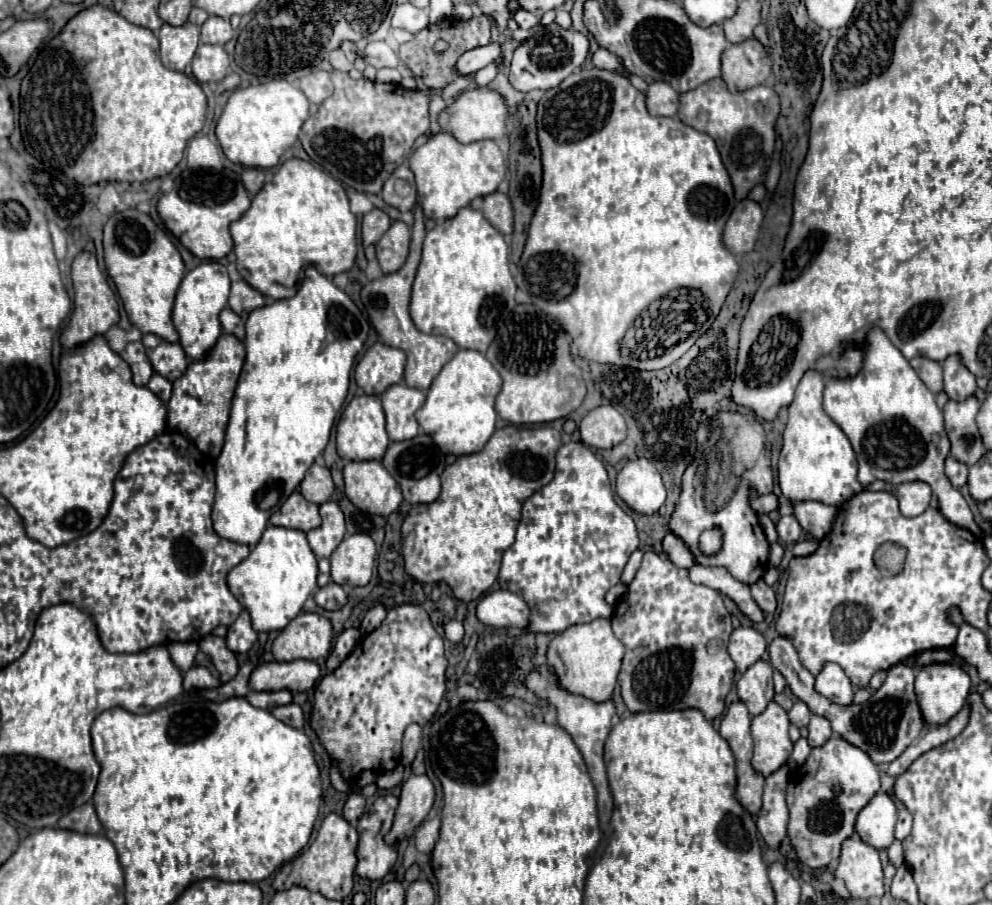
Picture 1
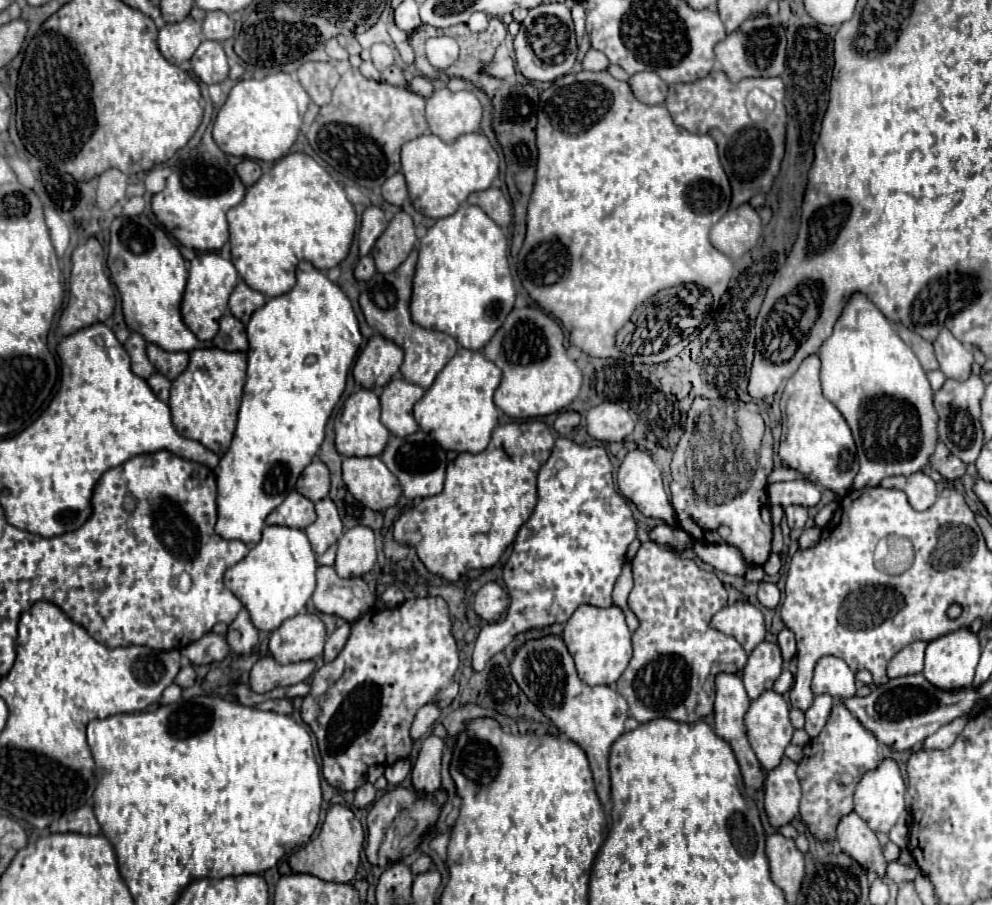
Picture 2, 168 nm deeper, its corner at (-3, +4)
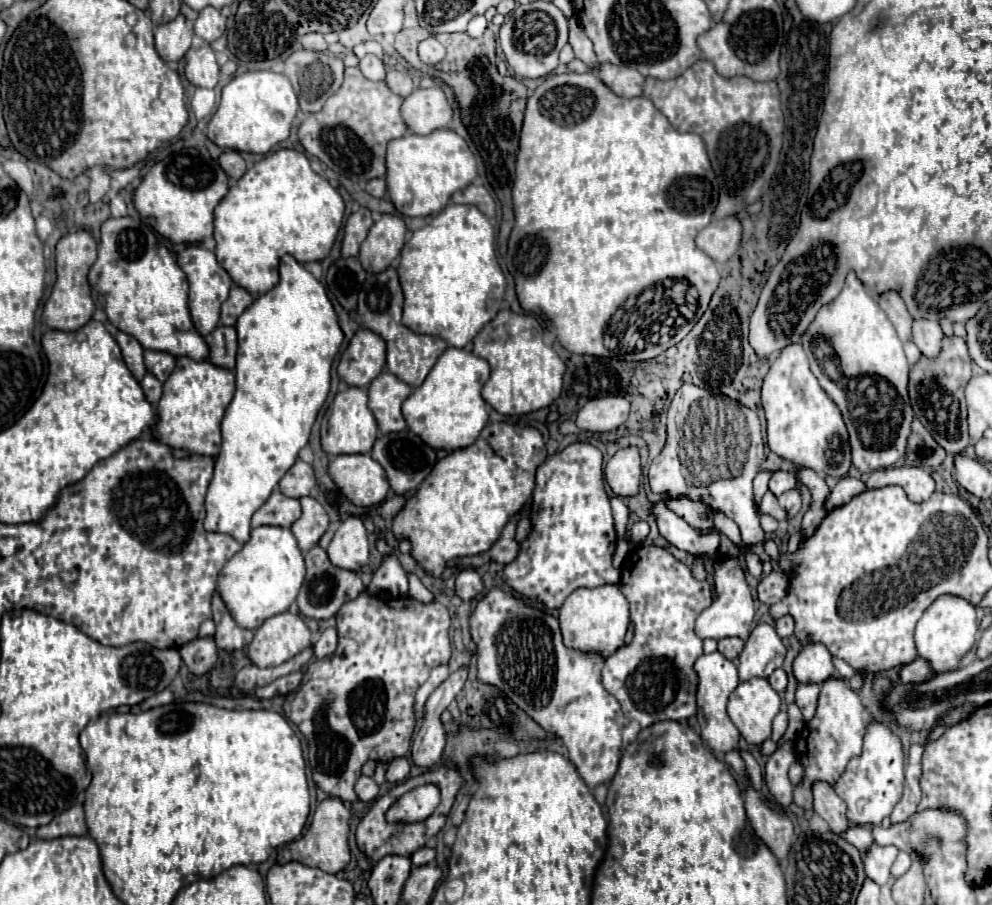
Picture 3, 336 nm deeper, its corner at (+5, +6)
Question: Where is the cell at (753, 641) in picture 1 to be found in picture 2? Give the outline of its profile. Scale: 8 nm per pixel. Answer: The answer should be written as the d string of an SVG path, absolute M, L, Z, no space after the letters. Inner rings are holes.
M736 600L734 604L728 604L716 612L710 626L722 634L734 636L746 652L752 652L766 636L762 612L746 600Z

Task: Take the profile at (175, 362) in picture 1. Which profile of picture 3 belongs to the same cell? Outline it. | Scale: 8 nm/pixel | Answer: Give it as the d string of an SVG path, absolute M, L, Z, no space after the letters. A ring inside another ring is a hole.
M144 350L144 362L148 366L148 372L154 374L160 382L166 382L170 372L174 370L176 358L168 352L156 352L156 350Z

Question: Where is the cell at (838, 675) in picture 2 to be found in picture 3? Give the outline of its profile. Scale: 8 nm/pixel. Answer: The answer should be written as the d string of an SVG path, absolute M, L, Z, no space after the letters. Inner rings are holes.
M808 644L794 660L794 676L800 684L822 684L836 676L830 652L824 644Z

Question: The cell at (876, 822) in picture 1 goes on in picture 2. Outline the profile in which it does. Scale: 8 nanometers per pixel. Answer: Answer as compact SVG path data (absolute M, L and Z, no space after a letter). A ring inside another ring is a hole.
M884 758L876 770L870 770L862 776L854 790L854 812L872 828L874 832L890 832L890 828L906 812L906 784L900 772L900 766L894 758Z

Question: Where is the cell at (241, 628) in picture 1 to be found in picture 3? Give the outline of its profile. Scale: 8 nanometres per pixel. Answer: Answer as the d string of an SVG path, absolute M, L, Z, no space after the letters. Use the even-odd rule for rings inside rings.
M214 594L212 612L214 612L214 622L216 622L214 640L216 640L216 646L218 646L220 650L234 652L234 650L242 650L246 644L252 642L252 638L254 638L252 630L240 628L240 626L234 622L232 614L228 612L226 604L222 602L222 598L220 598L218 594Z

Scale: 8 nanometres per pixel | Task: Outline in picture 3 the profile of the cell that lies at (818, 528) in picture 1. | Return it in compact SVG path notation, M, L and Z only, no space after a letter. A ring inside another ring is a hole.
M776 472L774 476L772 476L772 480L770 480L770 492L774 494L774 496L780 496L782 492L788 492L788 490L794 490L796 488L796 478L794 478L794 474L790 474L790 472Z

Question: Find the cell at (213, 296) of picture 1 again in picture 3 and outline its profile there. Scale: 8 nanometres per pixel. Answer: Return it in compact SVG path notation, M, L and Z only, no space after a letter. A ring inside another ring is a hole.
M188 246L178 254L178 266L184 270L190 290L188 290L188 308L194 322L194 328L200 332L200 336L208 336L220 320L220 304L228 298L228 290L232 284L232 278L228 272L218 264L214 252L202 248L202 246Z

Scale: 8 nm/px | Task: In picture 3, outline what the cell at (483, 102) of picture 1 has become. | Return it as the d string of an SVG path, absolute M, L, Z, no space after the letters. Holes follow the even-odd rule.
M442 88L414 90L402 104L402 118L414 134L432 134L452 122L452 106Z

